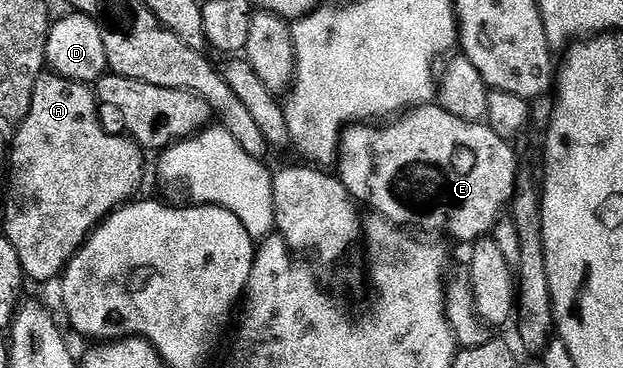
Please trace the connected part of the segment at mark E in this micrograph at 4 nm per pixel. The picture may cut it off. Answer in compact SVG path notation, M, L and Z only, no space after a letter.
M426 104L414 106L384 124L350 124L346 126L341 132L341 146L337 150L335 173L353 199L361 204L366 202L373 209L370 211L376 212L380 217L395 223L396 226L412 228L414 231L424 232L426 235L446 234L447 237L454 238L457 242L473 244L478 239L484 239L494 229L513 201L519 170L517 170L517 154L509 146L512 145L497 135L488 124L459 120L459 116L451 116L451 112L444 110L440 104Z

